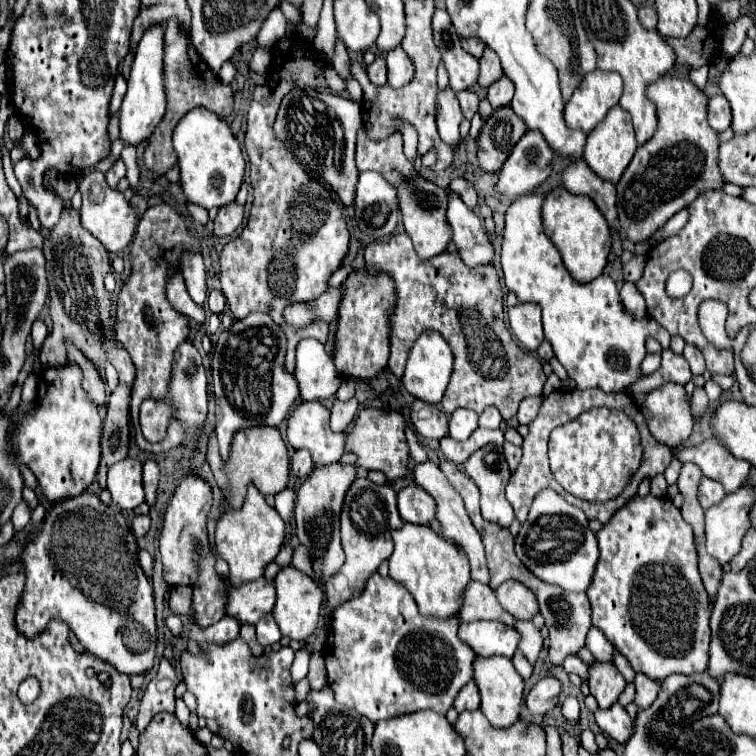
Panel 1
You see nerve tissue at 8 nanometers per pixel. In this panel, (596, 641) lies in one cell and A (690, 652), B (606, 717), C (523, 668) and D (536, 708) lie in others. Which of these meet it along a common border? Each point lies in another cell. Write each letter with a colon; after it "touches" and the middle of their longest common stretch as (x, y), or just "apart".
A: touches (606, 637)
B: apart
C: apart
D: apart

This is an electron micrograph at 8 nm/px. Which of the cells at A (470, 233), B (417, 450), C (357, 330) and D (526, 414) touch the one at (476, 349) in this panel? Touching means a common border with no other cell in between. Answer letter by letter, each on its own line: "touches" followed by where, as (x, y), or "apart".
A: touches (468, 264)
B: apart
C: touches (391, 309)
D: touches (523, 399)

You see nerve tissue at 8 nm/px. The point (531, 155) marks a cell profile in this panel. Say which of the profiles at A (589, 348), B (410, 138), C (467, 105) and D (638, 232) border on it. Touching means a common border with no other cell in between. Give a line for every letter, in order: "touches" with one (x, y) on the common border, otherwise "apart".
A: touches (521, 195)
B: apart
C: apart
D: apart

